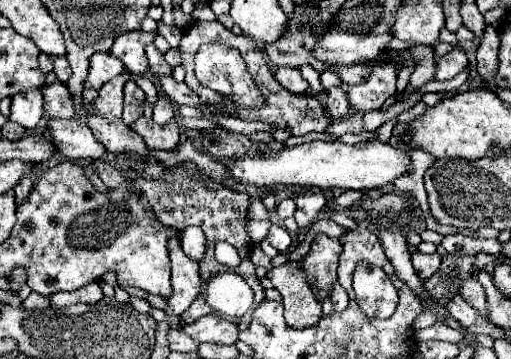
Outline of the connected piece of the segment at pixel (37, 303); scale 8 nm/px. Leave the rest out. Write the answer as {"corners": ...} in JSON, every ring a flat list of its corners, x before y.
{"corners":[[31,292,29,298,23,302,23,308,27,308,27,310,35,310,35,308,43,310,43,308,49,308,49,306,51,306,51,300,41,296,41,294,35,294,35,292]]}

